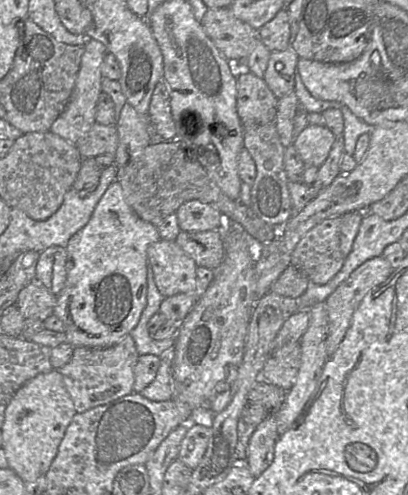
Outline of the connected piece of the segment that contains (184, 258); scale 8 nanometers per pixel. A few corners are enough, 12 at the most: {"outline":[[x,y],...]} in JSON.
{"outline":[[175,241],[147,249],[163,297],[199,293],[197,265]]}

